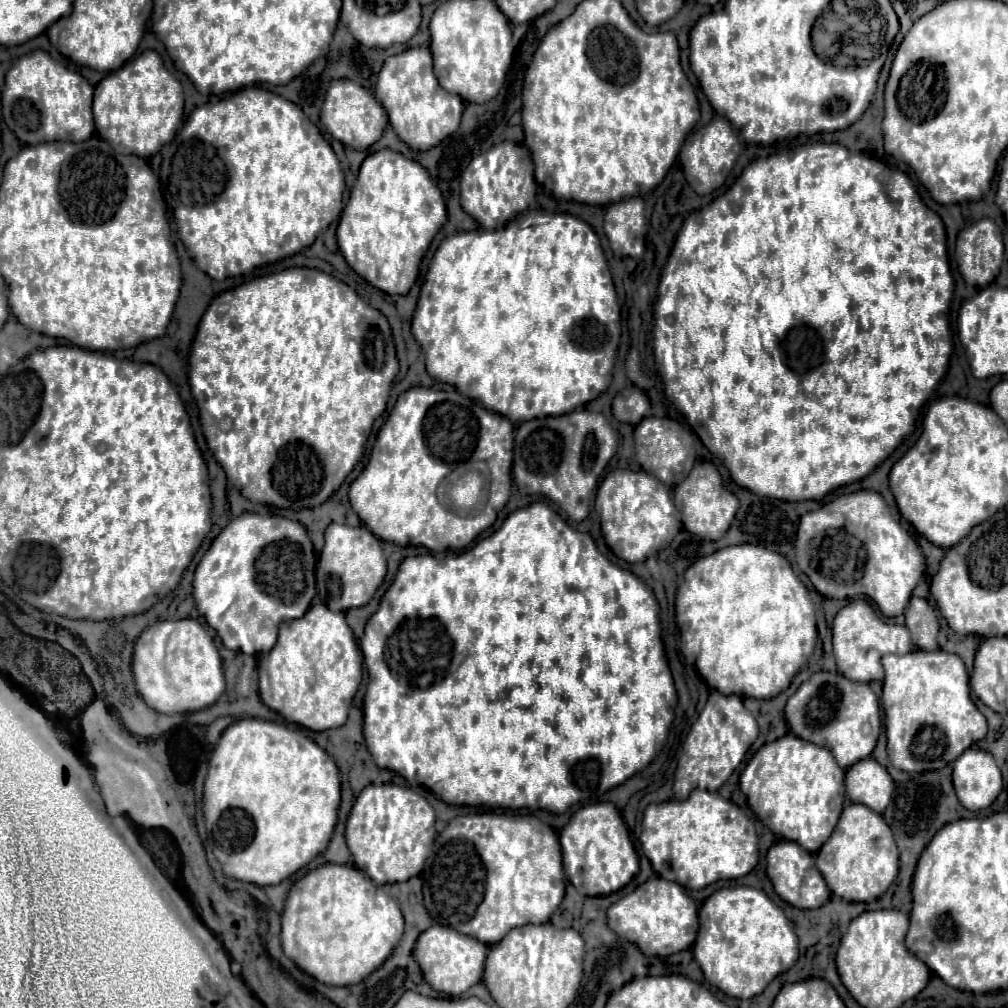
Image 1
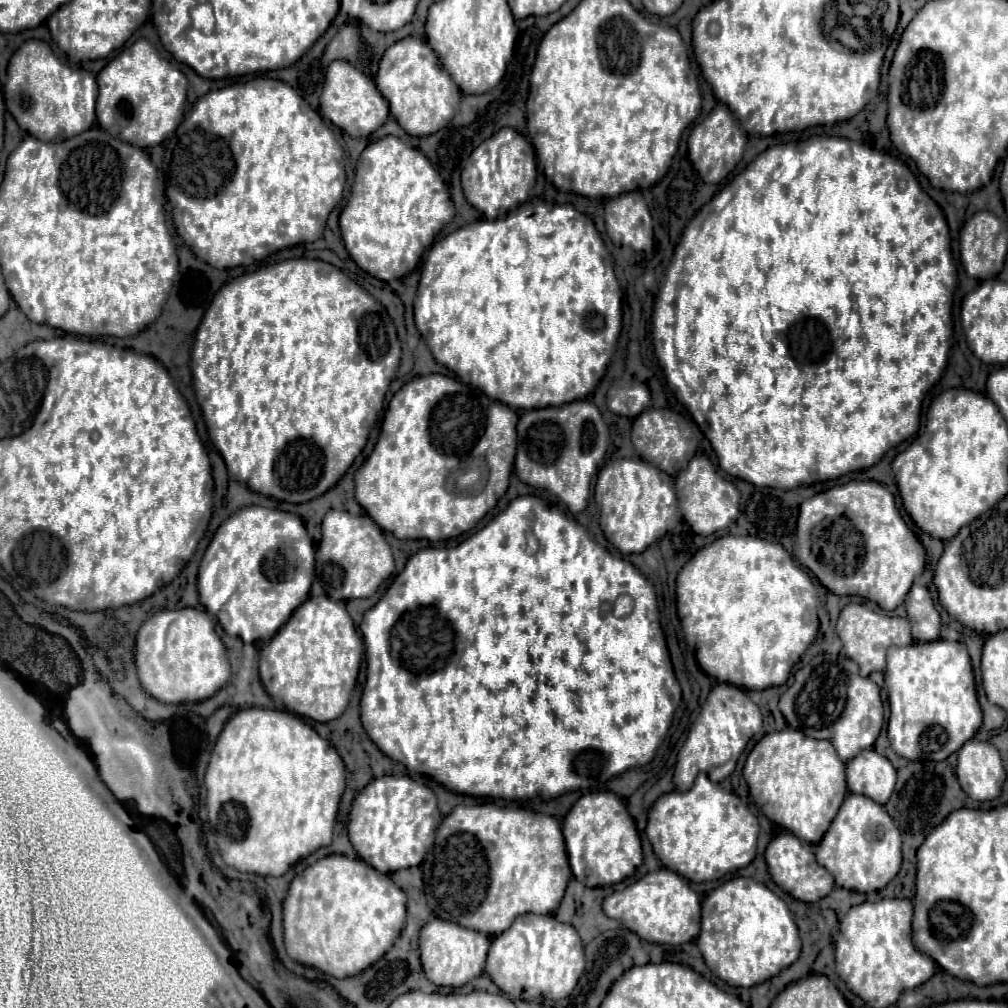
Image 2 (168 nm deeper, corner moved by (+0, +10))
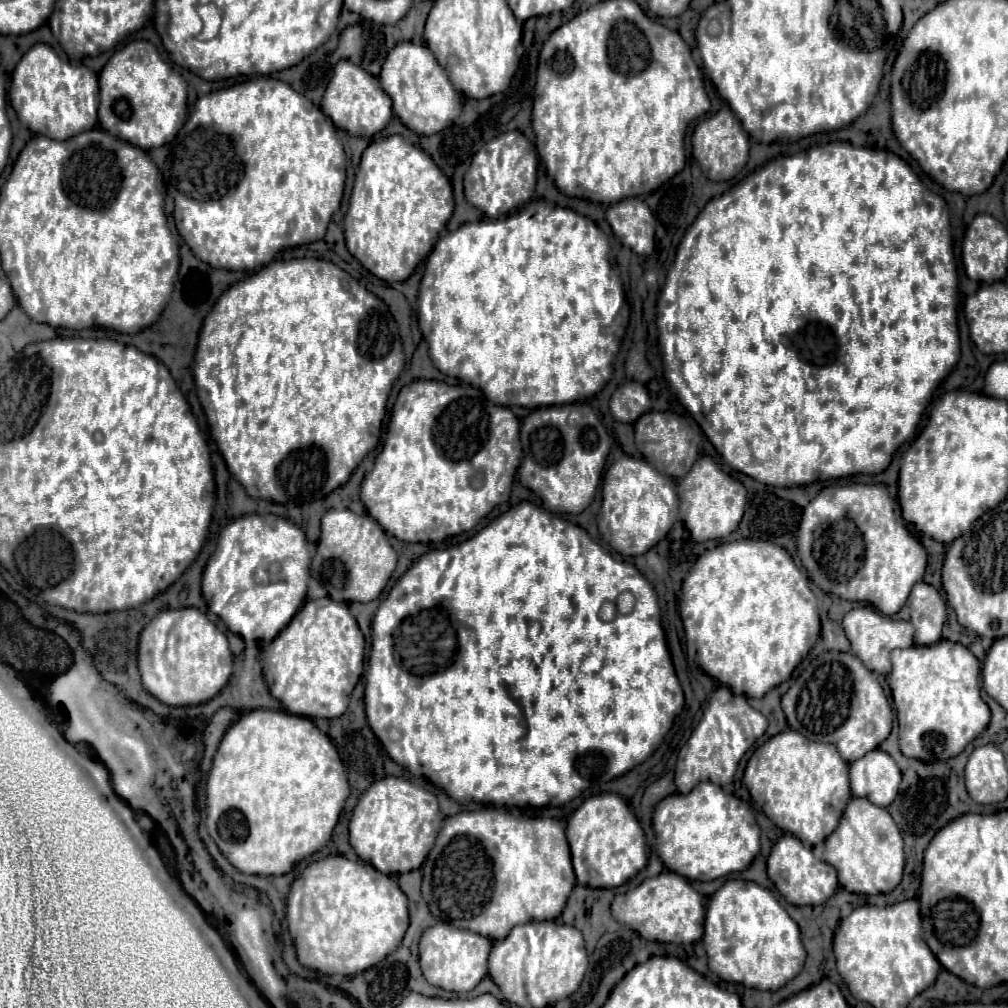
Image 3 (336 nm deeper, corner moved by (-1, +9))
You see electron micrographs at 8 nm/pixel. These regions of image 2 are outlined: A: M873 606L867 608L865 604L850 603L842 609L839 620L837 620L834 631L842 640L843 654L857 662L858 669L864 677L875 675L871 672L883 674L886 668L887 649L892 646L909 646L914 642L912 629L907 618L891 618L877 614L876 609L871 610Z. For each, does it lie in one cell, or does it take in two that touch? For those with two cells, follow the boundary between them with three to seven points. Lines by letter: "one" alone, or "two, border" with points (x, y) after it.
A: one

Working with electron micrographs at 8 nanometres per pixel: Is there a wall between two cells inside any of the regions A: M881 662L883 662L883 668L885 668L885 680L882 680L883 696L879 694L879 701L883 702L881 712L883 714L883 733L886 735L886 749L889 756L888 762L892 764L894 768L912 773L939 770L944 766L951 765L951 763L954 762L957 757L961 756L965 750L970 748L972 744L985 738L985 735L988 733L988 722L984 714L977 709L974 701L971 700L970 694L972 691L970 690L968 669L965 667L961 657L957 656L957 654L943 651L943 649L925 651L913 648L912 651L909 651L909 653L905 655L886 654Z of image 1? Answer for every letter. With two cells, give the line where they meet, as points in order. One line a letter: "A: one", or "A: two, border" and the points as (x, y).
A: one

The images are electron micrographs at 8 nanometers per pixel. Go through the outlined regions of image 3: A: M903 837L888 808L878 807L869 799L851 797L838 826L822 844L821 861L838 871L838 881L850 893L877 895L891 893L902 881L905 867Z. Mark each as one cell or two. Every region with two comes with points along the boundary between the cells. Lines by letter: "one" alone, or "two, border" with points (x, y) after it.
A: one

